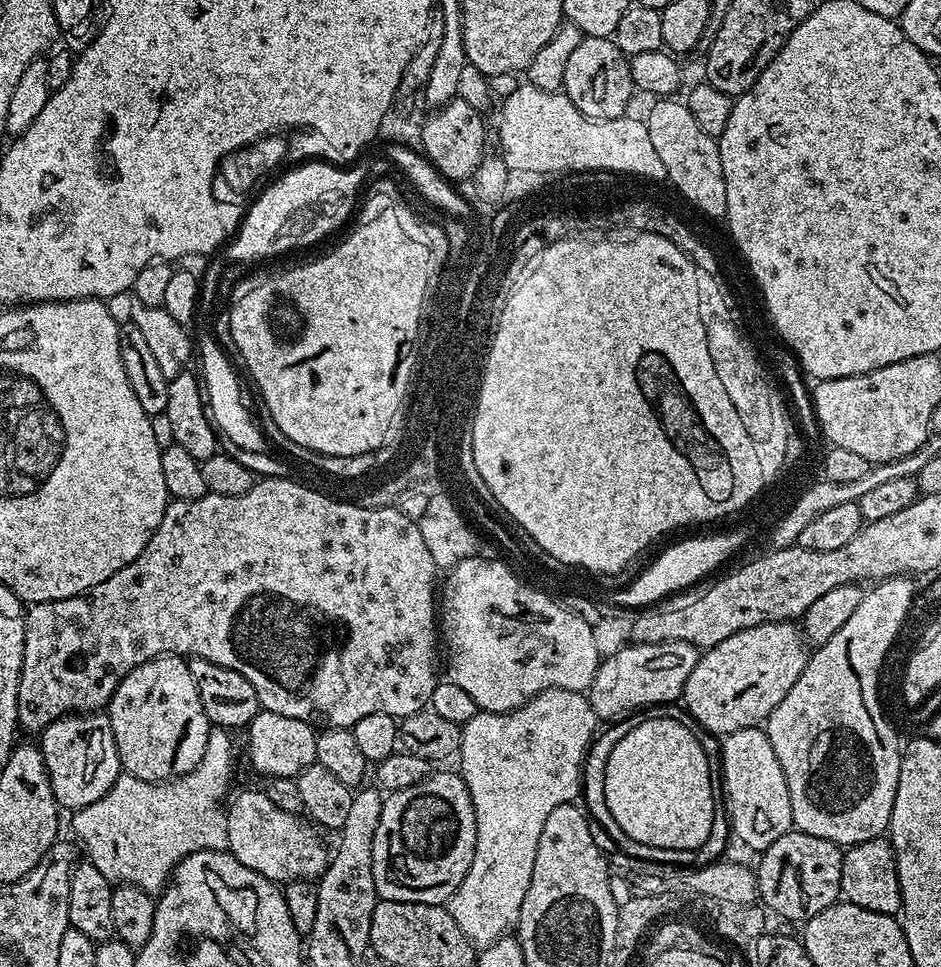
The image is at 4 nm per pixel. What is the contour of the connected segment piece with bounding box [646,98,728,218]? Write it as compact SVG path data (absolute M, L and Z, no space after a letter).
M660 98L646 115L651 144L668 171L667 179L704 216L727 217L726 182L722 174L719 143L694 122L687 103Z

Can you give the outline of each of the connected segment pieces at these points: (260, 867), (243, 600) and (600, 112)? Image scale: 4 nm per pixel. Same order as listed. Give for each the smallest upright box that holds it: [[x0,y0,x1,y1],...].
[[226,790,330,882],[18,478,438,734],[562,36,634,120]]

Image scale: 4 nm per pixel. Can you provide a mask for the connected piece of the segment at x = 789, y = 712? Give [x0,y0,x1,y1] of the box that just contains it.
[766,576,917,846]

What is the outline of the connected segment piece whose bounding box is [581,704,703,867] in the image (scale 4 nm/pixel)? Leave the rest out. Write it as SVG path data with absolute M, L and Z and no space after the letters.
M676 704L671 705L656 705L655 708L643 709L637 713L632 713L628 717L623 717L622 719L611 723L608 728L604 729L593 739L592 743L589 745L588 753L585 756L584 763L581 765L581 789L582 789L582 802L585 811L589 814L589 817L596 820L604 830L610 834L612 840L615 842L617 849L621 852L626 853L627 856L631 857L633 860L642 860L647 862L654 862L658 864L673 864L674 866L690 866L695 862L694 860L698 858L696 852L684 851L684 850L668 850L668 856L652 856L652 852L663 852L664 847L650 847L646 846L644 843L635 842L634 839L626 835L625 831L622 830L616 822L614 822L613 815L610 814L609 807L606 806L605 798L605 776L606 776L606 762L609 761L610 753L614 750L614 746L618 744L637 726L642 726L643 722L653 720L658 717L668 717L671 720L678 720L682 722L688 730L694 734L694 738L700 739L700 731L703 727L697 725L696 721L687 711Z

